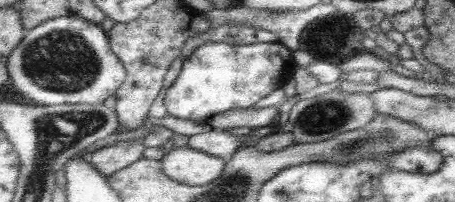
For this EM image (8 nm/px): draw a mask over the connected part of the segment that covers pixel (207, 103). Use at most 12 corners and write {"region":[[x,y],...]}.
{"region":[[278,41],[204,43],[164,98],[205,123],[292,78]]}

